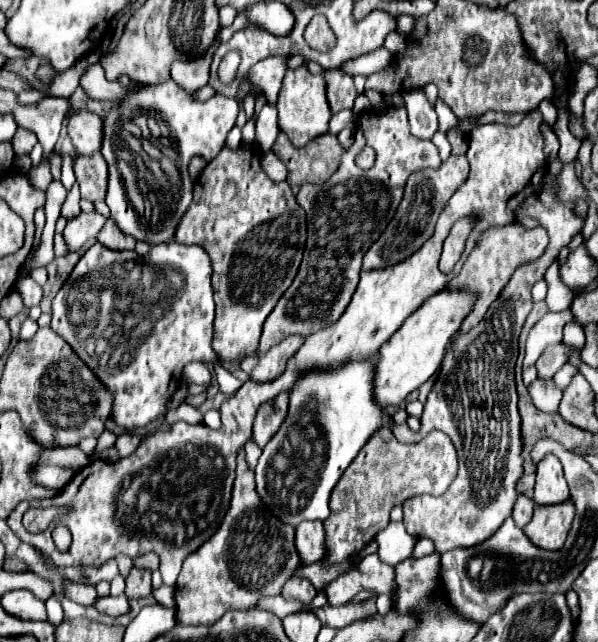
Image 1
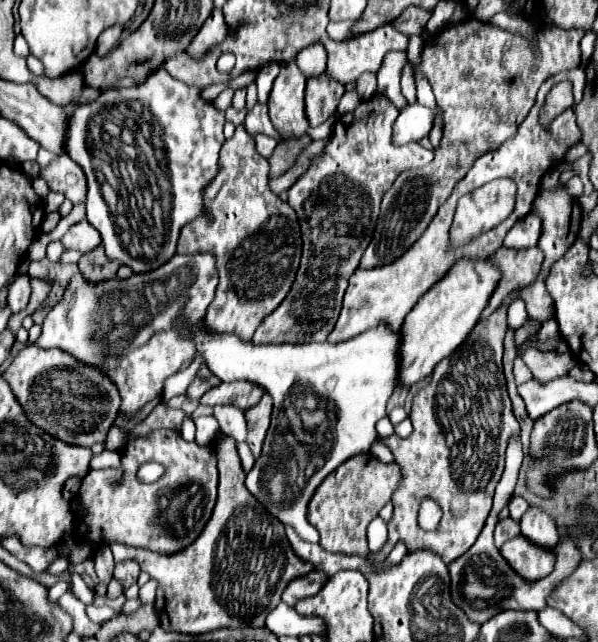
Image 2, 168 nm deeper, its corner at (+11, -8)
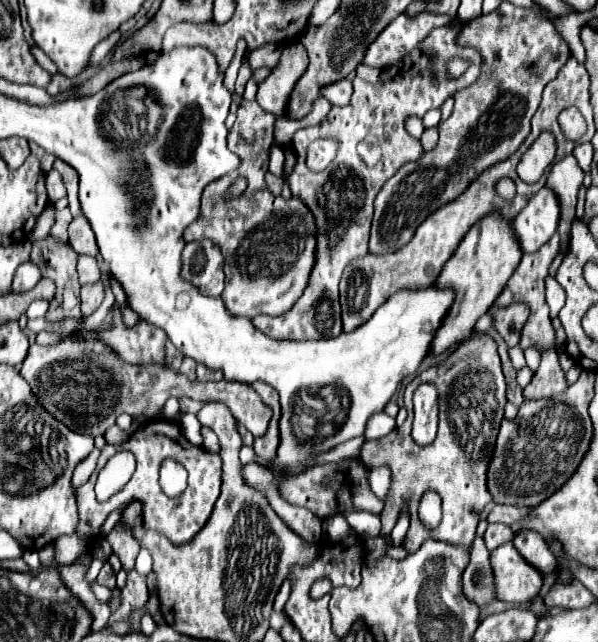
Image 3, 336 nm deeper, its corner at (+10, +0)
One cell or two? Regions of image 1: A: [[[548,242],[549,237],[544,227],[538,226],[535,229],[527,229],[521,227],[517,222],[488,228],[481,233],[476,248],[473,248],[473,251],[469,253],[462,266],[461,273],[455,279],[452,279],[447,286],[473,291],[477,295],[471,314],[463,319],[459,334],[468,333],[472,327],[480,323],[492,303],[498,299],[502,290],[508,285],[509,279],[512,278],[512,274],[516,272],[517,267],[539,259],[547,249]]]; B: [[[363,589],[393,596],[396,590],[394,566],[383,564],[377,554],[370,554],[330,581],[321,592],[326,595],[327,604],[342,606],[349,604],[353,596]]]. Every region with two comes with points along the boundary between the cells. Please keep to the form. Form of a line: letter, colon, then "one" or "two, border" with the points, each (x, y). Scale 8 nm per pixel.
A: one
B: one

